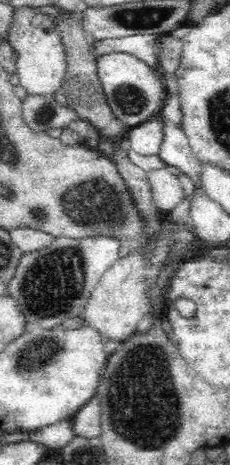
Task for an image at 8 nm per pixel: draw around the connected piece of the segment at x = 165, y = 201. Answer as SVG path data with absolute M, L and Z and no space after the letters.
M166 166L146 171L155 206L163 214L175 209L184 197L183 184Z

